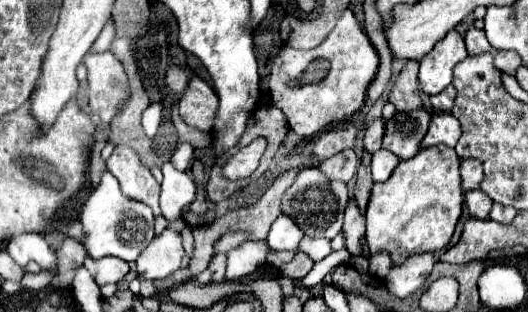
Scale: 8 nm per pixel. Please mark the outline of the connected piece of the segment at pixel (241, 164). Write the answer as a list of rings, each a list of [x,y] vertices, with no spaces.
[[[260,137],[247,147],[240,149],[237,154],[225,163],[225,167],[223,167],[225,177],[229,177],[229,179],[247,179],[257,169],[259,159],[261,159],[266,147],[266,139]]]

